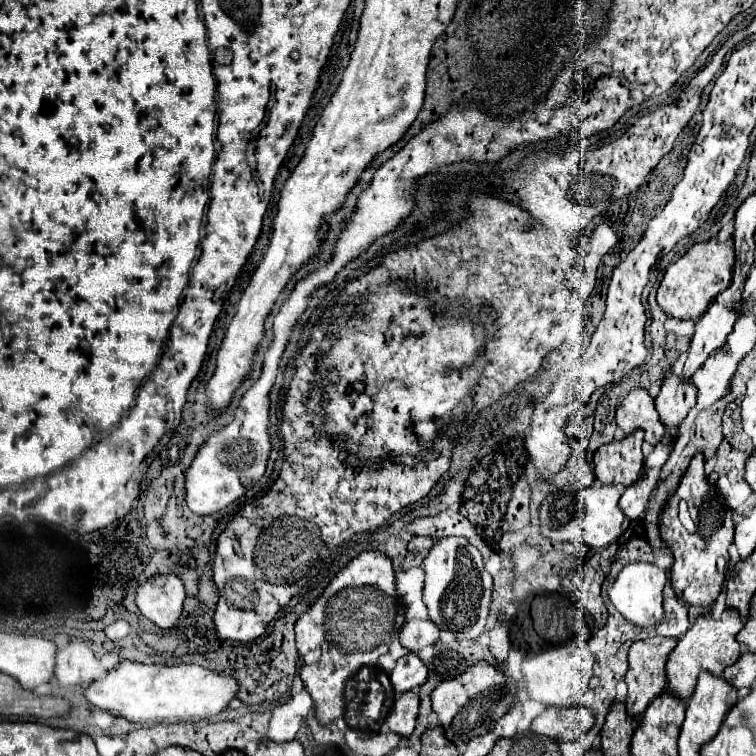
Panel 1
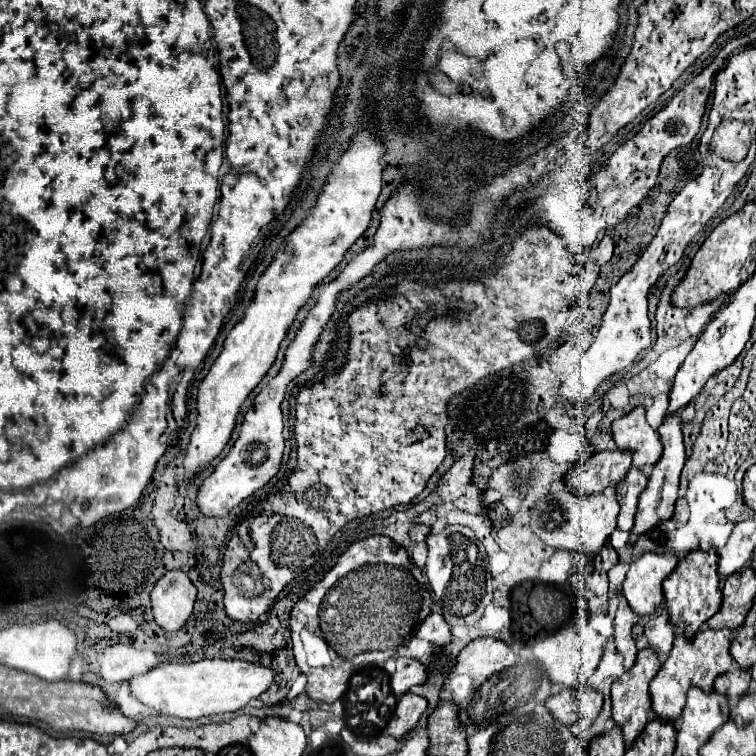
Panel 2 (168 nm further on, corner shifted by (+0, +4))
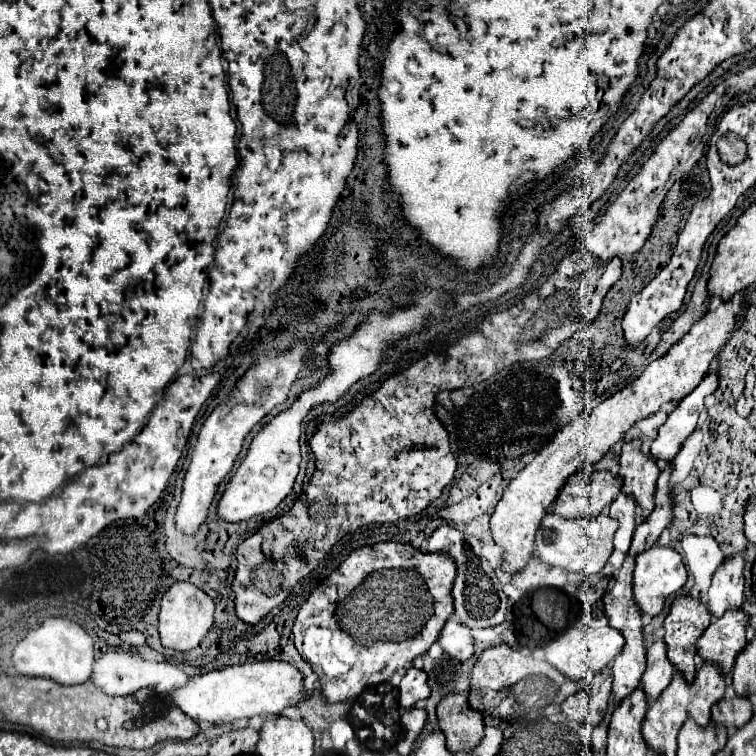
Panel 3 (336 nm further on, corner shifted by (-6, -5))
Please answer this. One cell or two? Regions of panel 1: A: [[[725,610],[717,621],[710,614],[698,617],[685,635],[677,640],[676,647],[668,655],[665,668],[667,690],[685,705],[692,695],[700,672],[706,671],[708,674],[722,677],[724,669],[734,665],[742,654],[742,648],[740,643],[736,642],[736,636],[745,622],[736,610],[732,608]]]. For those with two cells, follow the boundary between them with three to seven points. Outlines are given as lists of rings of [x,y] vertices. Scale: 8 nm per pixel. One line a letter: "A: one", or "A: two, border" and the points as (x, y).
A: one

